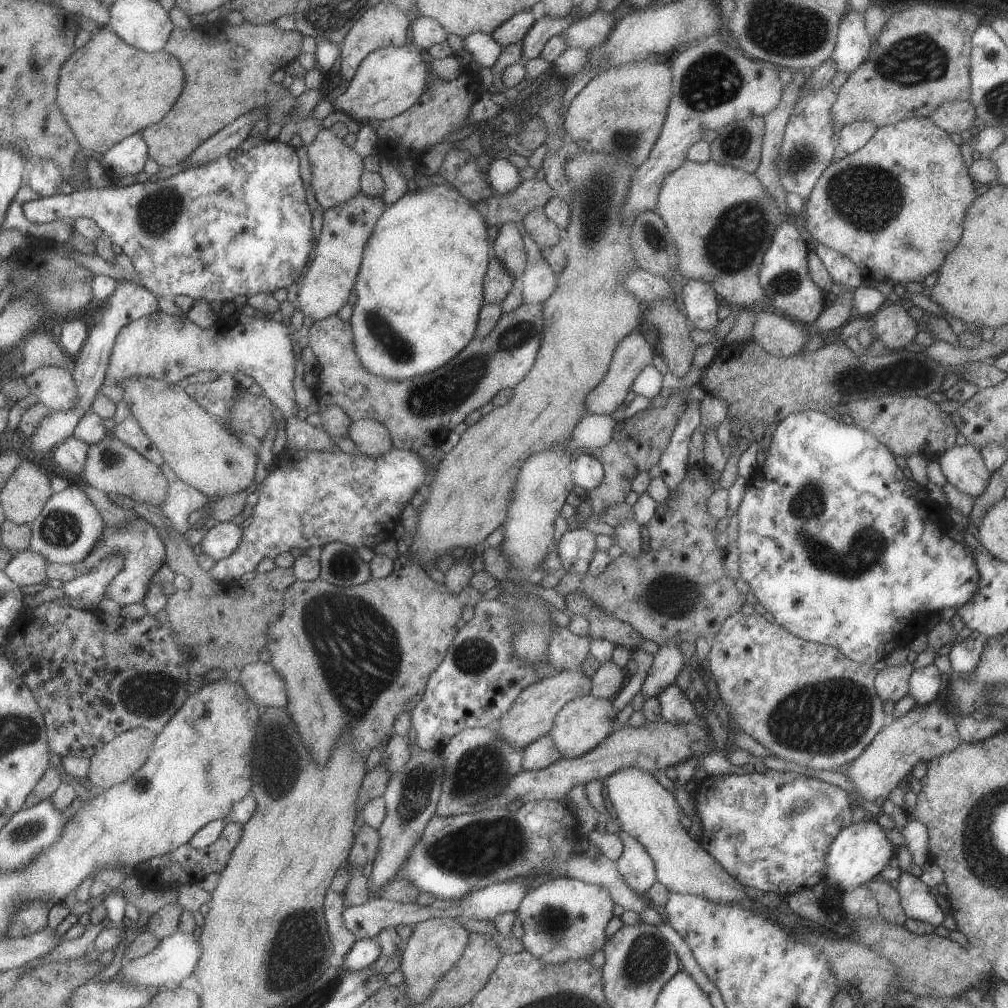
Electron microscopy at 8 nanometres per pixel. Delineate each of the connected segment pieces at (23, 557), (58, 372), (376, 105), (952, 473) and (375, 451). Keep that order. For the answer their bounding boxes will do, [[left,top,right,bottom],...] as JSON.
[[6,550,46,586],[23,366,76,410],[337,41,428,125],[937,443,991,499],[347,418,392,458]]

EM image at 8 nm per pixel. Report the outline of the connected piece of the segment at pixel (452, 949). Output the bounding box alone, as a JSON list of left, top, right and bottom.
[398,917,468,1005]

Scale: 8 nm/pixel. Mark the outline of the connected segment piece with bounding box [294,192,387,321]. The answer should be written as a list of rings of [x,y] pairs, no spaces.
[[[359,192],[341,206],[333,206],[322,212],[323,224],[314,248],[315,256],[303,276],[301,287],[294,300],[295,307],[303,316],[313,321],[322,320],[336,314],[339,308],[347,303],[359,271],[365,242],[386,208],[381,197],[369,198]]]

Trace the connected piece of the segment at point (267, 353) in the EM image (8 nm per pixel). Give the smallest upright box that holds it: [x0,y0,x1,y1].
[104,312,336,450]

